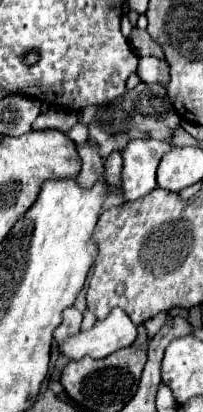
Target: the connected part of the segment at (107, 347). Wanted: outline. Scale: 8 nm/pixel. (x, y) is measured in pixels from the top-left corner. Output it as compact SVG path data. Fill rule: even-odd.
M115 308L107 318L97 320L91 330L79 332L77 336L65 340L65 344L59 344L59 350L67 360L81 360L85 356L105 358L131 346L135 338L137 326L121 308Z

